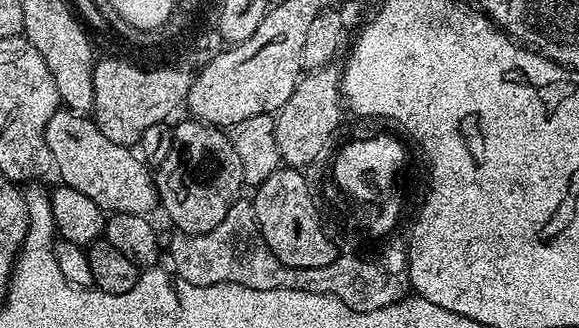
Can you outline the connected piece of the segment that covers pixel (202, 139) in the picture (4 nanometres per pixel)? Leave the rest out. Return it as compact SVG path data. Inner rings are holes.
M187 121L175 123L170 156L166 156L164 163L155 171L154 181L159 205L162 210L164 206L169 220L176 225L175 229L182 234L205 234L226 220L226 212L230 212L232 205L242 197L243 190L240 189L245 189L246 183L231 137L221 127L211 126L209 122Z

